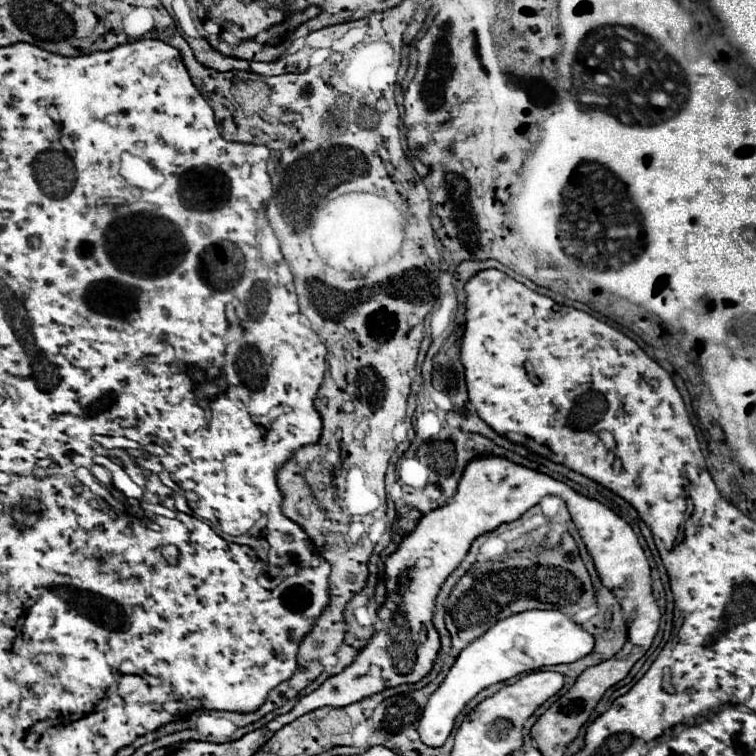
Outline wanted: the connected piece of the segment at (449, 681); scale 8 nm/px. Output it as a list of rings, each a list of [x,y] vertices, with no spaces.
[[[523,611],[507,619],[501,619],[473,643],[469,643],[455,659],[445,681],[429,697],[423,717],[419,721],[421,741],[429,747],[441,747],[453,731],[455,717],[463,707],[483,689],[507,681],[515,675],[537,671],[547,665],[573,663],[589,655],[595,647],[593,635],[561,611]]]

